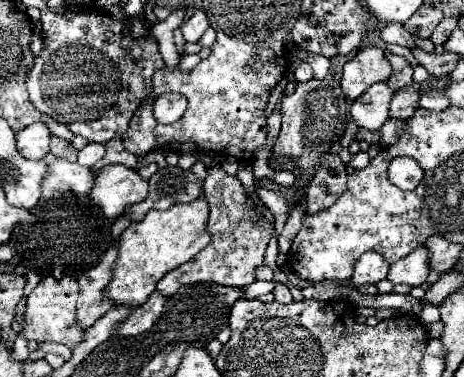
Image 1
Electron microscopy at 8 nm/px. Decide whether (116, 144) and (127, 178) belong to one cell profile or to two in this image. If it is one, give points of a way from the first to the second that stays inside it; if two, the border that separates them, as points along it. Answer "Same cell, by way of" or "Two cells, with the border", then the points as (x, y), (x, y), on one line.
Two cells, with the border (97, 173), (99, 171), (102, 171), (105, 167), (116, 164), (123, 164), (125, 165), (125, 167), (129, 166), (131, 169), (138, 169)

